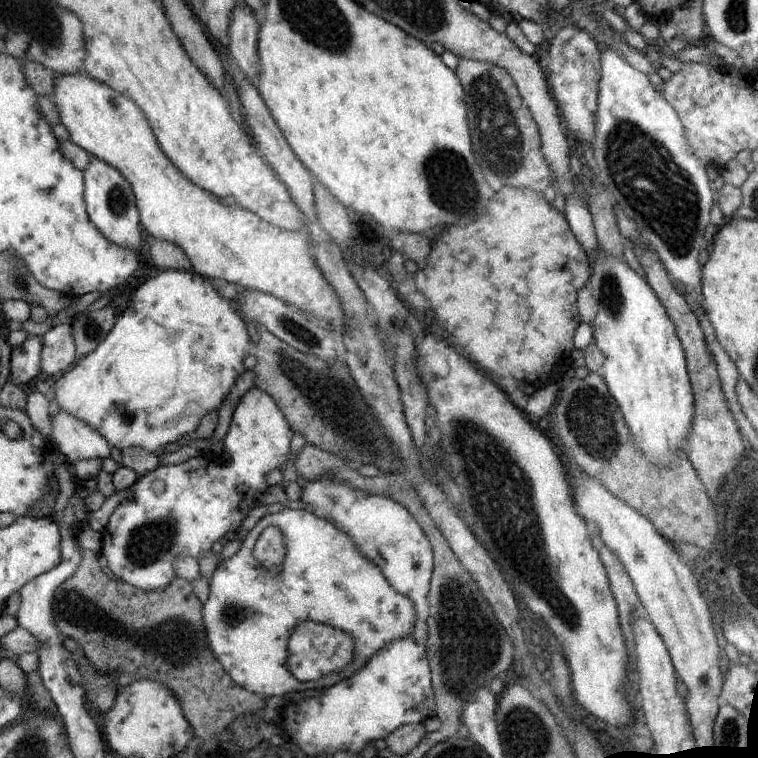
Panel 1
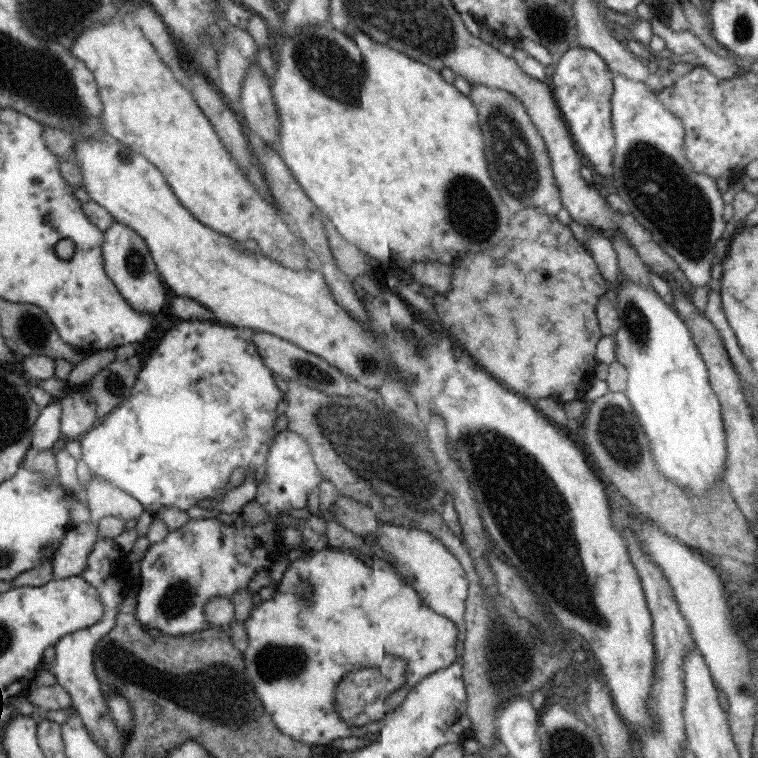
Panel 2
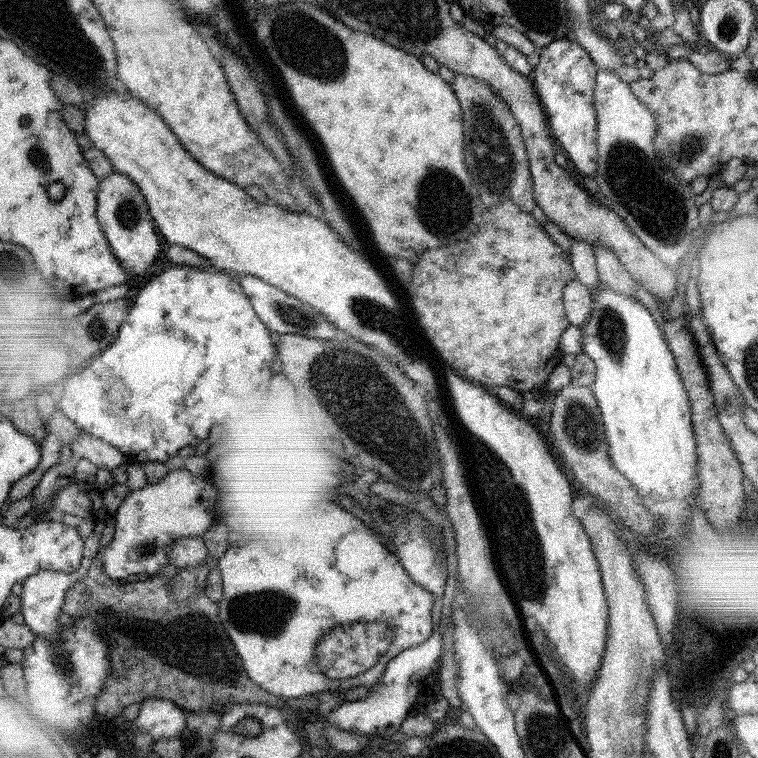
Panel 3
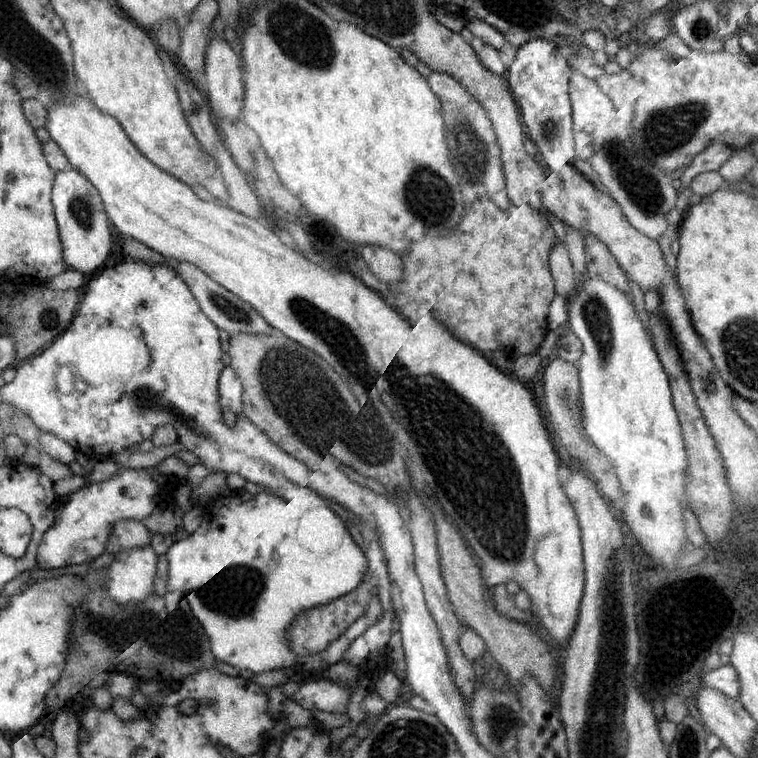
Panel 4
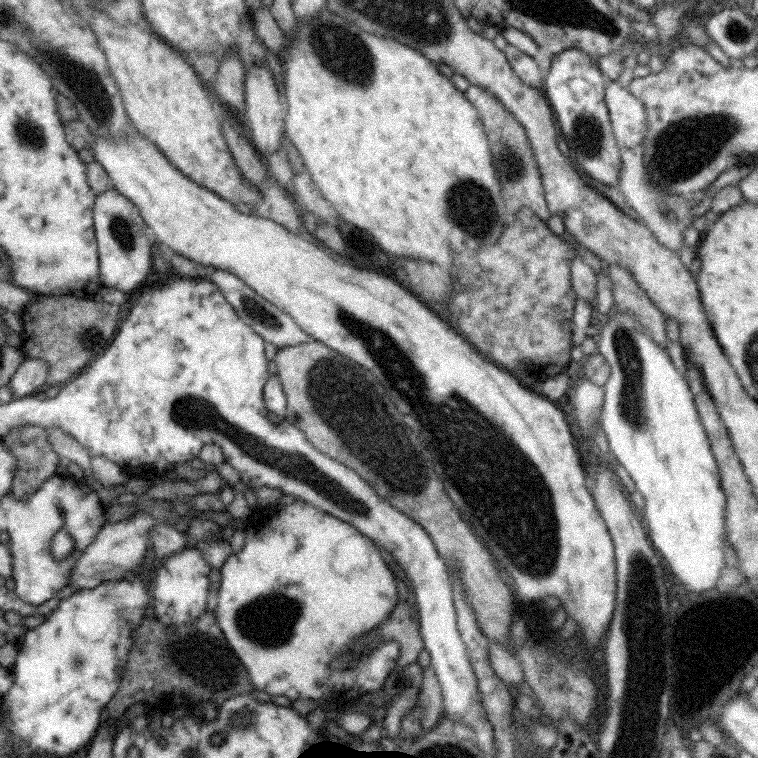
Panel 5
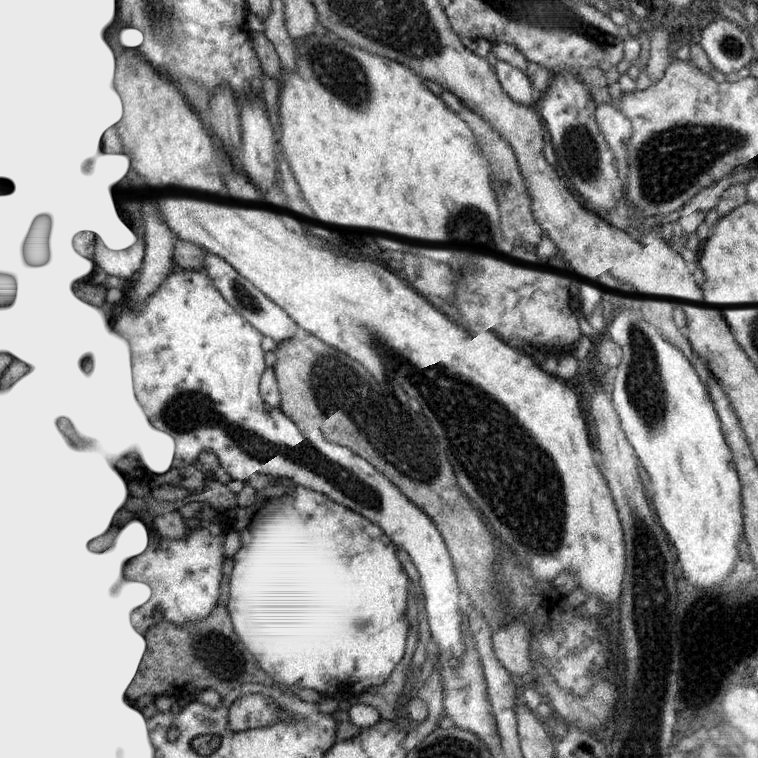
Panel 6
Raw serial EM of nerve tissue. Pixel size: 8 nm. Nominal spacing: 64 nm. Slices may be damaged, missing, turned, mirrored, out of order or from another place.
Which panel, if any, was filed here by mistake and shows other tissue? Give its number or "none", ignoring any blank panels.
none

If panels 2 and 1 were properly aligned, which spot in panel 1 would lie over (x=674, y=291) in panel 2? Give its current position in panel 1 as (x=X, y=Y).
(x=655, y=280)

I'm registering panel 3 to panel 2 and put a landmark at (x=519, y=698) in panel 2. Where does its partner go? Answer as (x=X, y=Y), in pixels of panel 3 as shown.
(x=494, y=673)

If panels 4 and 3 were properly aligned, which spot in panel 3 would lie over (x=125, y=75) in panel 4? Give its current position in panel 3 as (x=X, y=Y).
(x=178, y=81)

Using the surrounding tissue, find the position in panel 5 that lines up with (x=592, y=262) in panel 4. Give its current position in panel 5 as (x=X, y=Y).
(x=616, y=282)

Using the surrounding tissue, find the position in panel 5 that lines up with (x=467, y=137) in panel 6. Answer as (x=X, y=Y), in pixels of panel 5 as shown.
(x=476, y=121)

